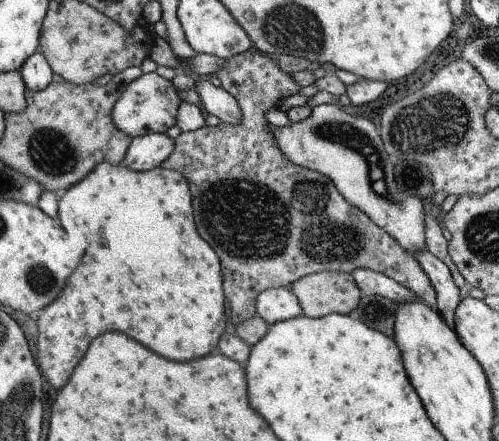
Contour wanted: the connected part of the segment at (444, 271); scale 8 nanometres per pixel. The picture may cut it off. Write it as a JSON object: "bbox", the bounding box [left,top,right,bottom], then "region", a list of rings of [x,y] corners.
{"bbox":[411,249,461,331],"region":[[[428,249],[411,255],[420,263],[437,292],[436,310],[454,331],[454,317],[461,299],[459,286],[454,282],[448,262],[436,258]]]}

